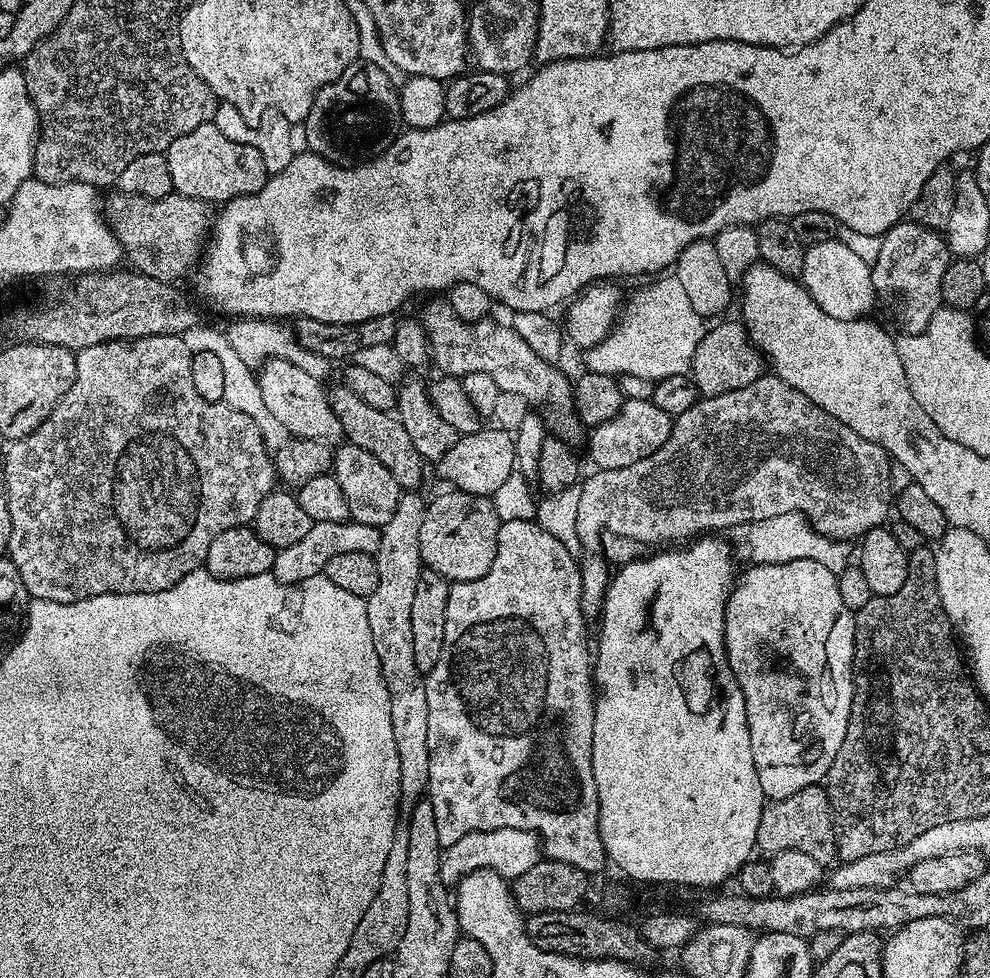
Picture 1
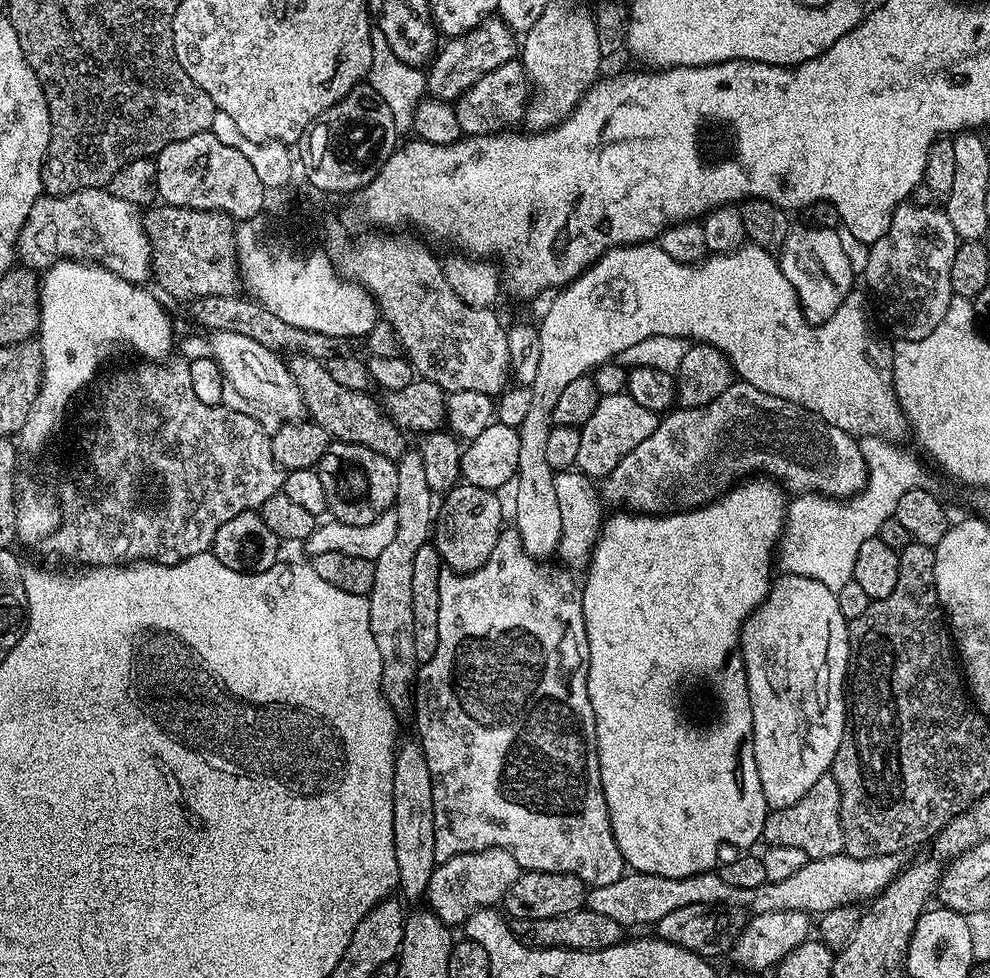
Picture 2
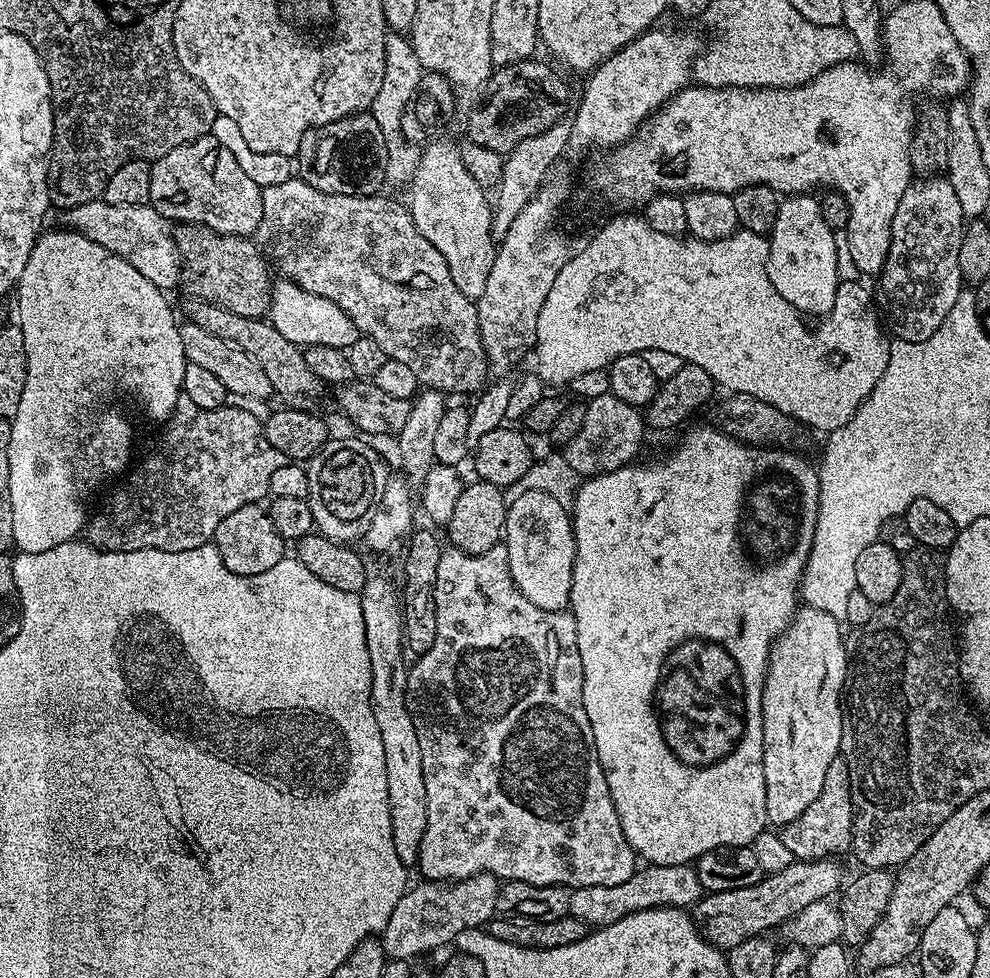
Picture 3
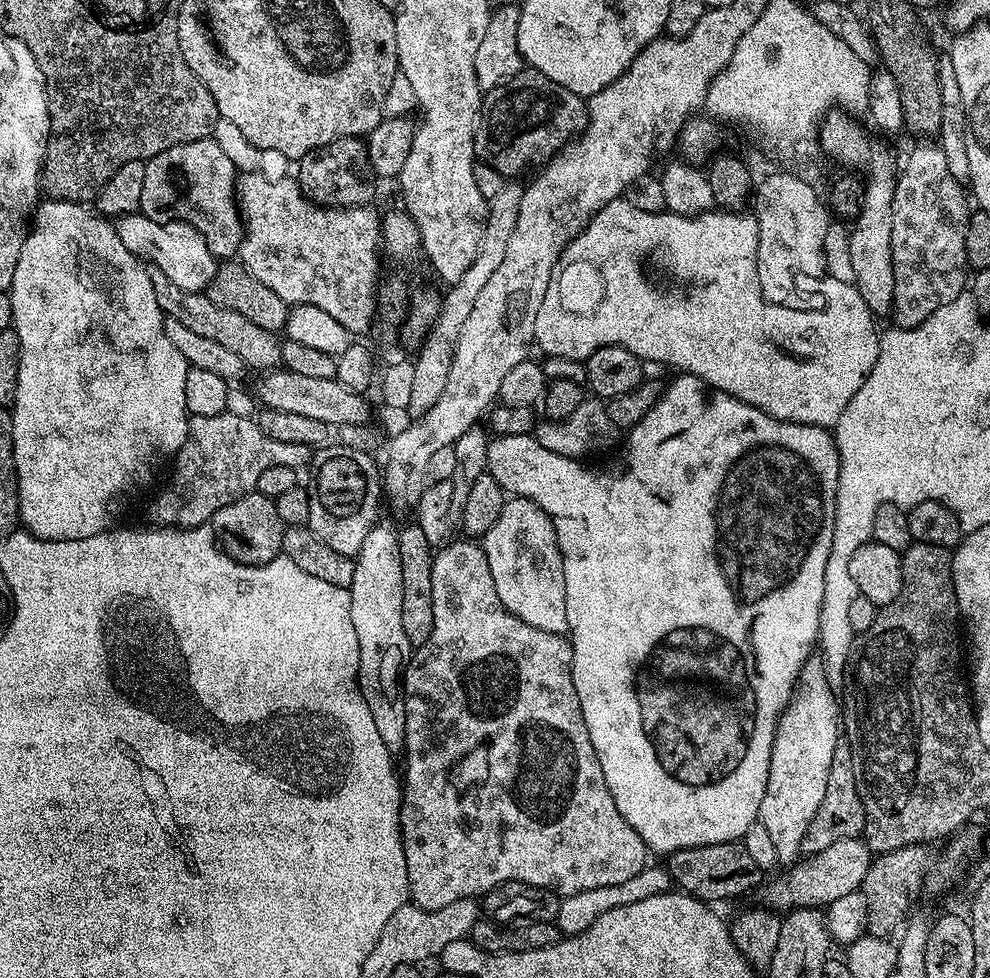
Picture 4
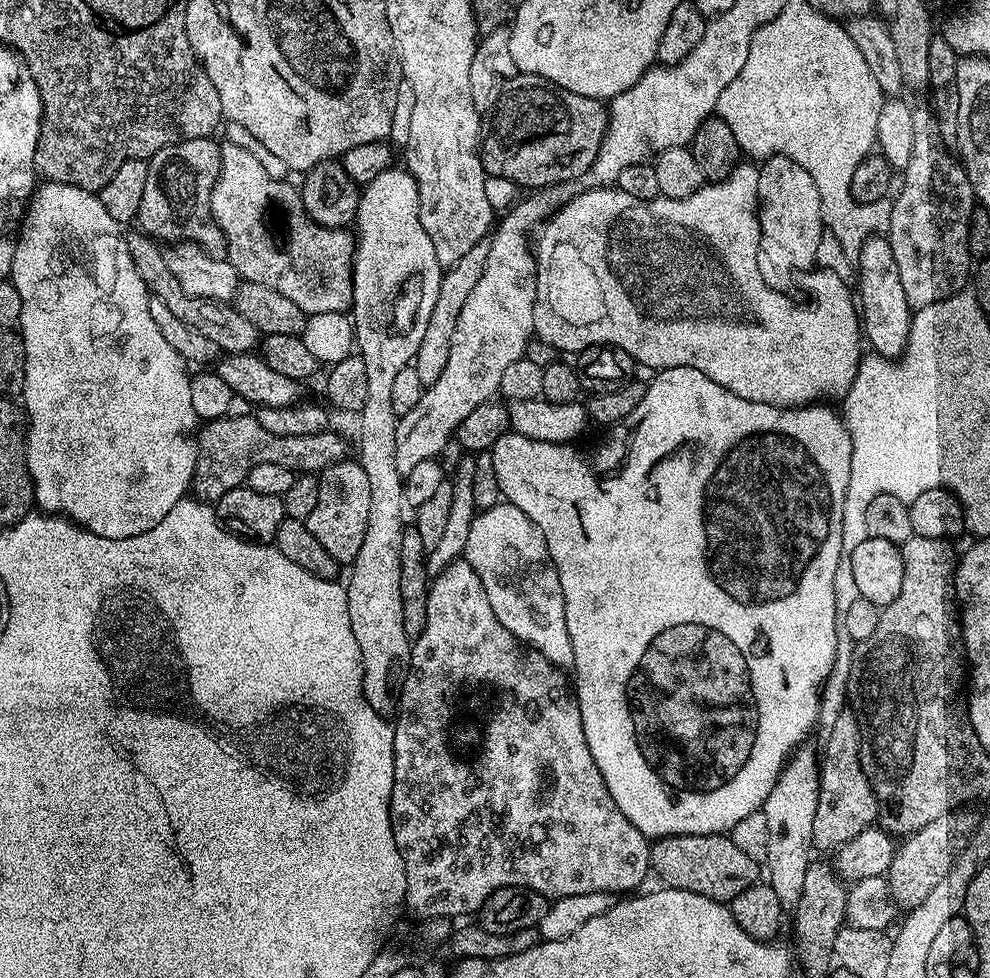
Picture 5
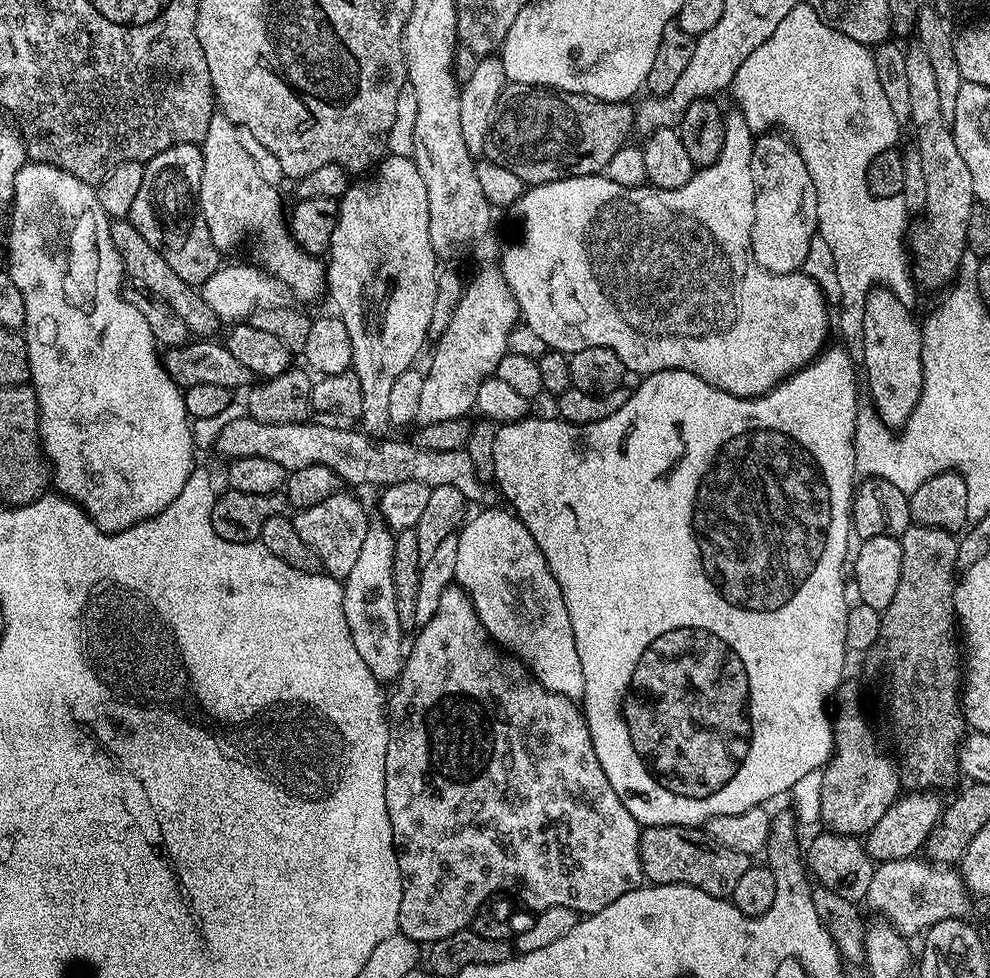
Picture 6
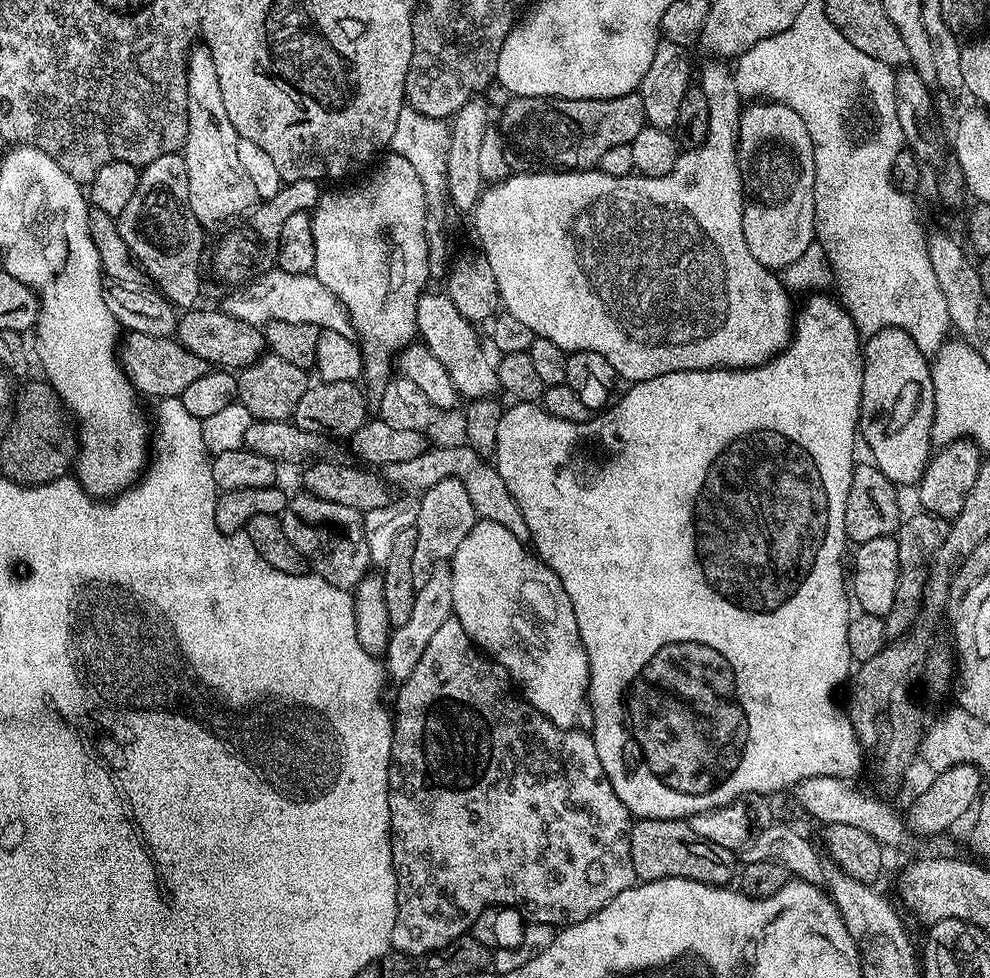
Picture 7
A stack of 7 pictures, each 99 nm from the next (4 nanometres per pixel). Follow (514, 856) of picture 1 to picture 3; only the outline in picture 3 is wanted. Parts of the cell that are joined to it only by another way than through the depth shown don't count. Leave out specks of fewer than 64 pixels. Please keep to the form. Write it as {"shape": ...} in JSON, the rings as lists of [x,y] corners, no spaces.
{"shape":[[[489,872],[474,874],[465,880],[419,883],[409,887],[386,922],[382,933],[385,957],[415,961],[415,956],[423,952],[432,952],[443,944],[451,945],[462,930],[484,928],[497,915],[496,903],[501,881]]]}

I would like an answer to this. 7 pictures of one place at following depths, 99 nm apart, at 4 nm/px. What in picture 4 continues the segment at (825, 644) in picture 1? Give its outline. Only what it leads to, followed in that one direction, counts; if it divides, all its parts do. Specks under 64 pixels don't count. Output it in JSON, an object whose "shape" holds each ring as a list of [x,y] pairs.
{"shape":[[[810,658],[804,663],[792,699],[788,701],[788,707],[781,712],[780,720],[776,724],[776,737],[772,743],[768,781],[760,803],[758,817],[759,823],[766,826],[770,838],[774,838],[774,846],[778,850],[778,861],[781,865],[791,866],[801,855],[802,838],[806,834],[810,822],[814,822],[814,814],[818,814],[818,806],[822,806],[834,750],[841,740],[842,708],[838,703],[837,693],[828,685],[823,663],[819,659]]]}

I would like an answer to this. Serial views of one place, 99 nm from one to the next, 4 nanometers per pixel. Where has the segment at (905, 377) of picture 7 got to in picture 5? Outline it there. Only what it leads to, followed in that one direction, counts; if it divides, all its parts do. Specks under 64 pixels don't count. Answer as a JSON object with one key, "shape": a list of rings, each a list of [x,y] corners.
{"shape":[[[873,234],[860,247],[858,257],[859,314],[862,321],[862,332],[872,343],[871,351],[878,356],[899,358],[910,334],[913,308],[906,302],[906,293],[902,291],[902,274],[898,274],[898,262],[894,262],[894,250],[883,235]]]}

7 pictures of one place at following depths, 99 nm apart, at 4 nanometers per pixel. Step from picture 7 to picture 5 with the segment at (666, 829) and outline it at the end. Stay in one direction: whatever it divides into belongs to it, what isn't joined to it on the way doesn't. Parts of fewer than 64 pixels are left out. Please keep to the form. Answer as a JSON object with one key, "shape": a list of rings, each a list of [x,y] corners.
{"shape":[[[728,834],[661,836],[651,841],[650,847],[650,872],[653,877],[660,879],[659,883],[663,887],[702,894],[717,904],[728,904],[738,898],[742,890],[754,886],[761,879],[761,865],[747,856],[739,846],[734,846]]]}

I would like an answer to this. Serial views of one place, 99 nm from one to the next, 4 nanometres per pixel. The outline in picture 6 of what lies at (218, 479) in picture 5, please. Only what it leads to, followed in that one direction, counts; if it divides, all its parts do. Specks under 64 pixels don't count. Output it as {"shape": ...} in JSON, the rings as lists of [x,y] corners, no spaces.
{"shape":[[[247,414],[236,416],[220,433],[216,436],[216,448],[222,455],[228,456],[232,460],[246,458],[247,456],[257,456],[258,458],[271,458],[278,462],[285,470],[293,472],[302,470],[302,466],[330,466],[334,474],[340,476],[345,485],[348,484],[380,484],[387,486],[400,482],[422,482],[429,488],[438,486],[454,486],[464,495],[465,501],[472,500],[476,506],[492,506],[497,503],[498,492],[491,483],[484,481],[474,470],[474,462],[470,462],[470,454],[463,448],[454,450],[426,450],[419,448],[415,442],[408,444],[404,440],[381,439],[377,442],[371,435],[365,434],[356,428],[335,428],[334,426],[322,426],[315,422],[305,422],[302,424],[271,424],[270,422],[258,422],[254,417]]]}

